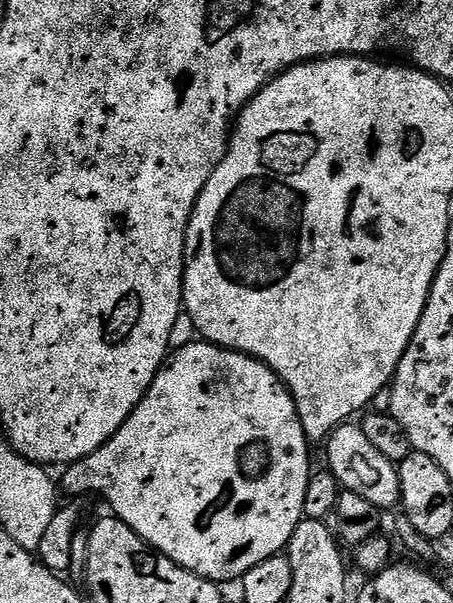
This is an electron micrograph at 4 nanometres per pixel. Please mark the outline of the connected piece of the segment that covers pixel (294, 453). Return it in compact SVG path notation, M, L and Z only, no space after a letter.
M194 341L185 348L174 350L165 360L165 366L155 377L155 381L147 389L143 401L123 421L121 428L108 439L94 455L83 457L79 461L68 464L59 475L59 487L69 495L89 495L94 491L109 502L114 516L122 519L136 535L143 537L145 543L152 545L160 555L175 561L183 569L195 573L210 583L226 585L232 581L240 581L247 572L255 569L259 561L267 561L267 557L282 554L288 548L295 529L305 518L303 497L307 497L307 485L311 474L309 467L309 450L311 444L305 437L299 413L295 409L295 401L289 396L288 389L281 378L259 359L252 355L242 355L239 351L231 351L227 347L218 347L208 341Z

